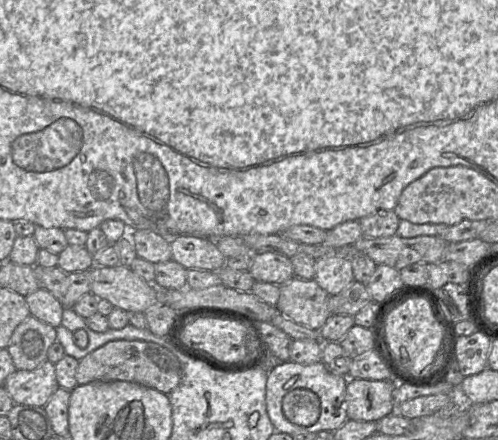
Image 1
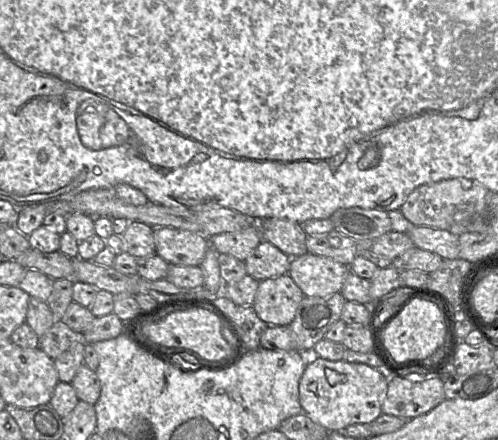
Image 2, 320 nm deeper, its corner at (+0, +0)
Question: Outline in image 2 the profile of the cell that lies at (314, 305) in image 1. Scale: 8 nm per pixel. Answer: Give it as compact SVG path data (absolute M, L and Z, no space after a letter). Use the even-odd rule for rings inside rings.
M289 274L259 281L252 307L258 317L270 326L288 327L304 298Z

